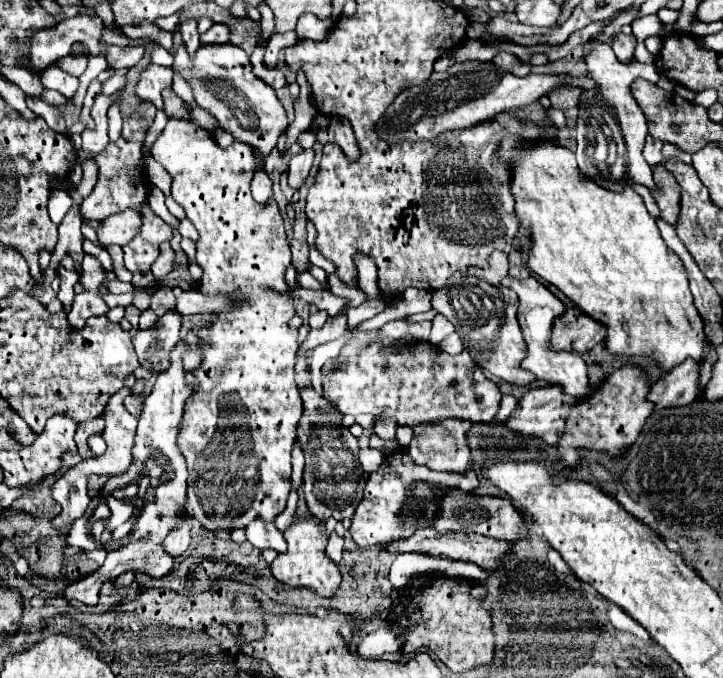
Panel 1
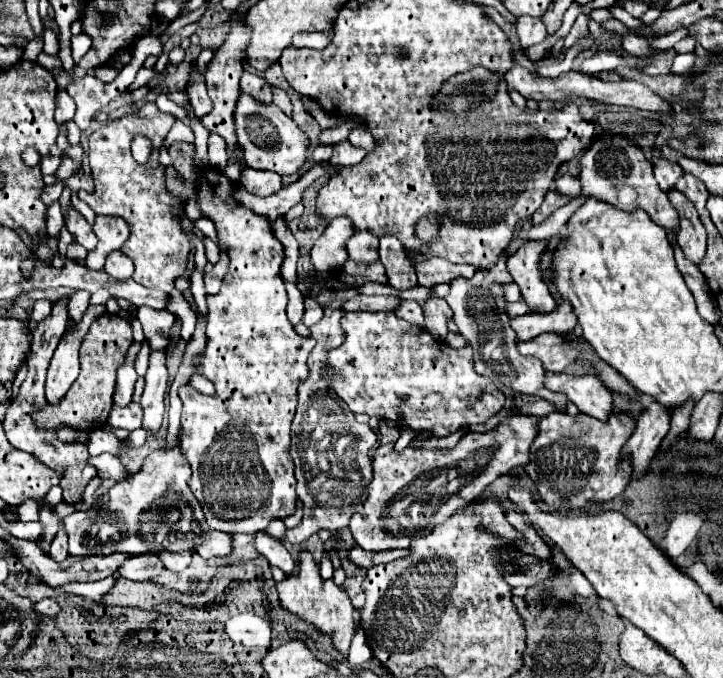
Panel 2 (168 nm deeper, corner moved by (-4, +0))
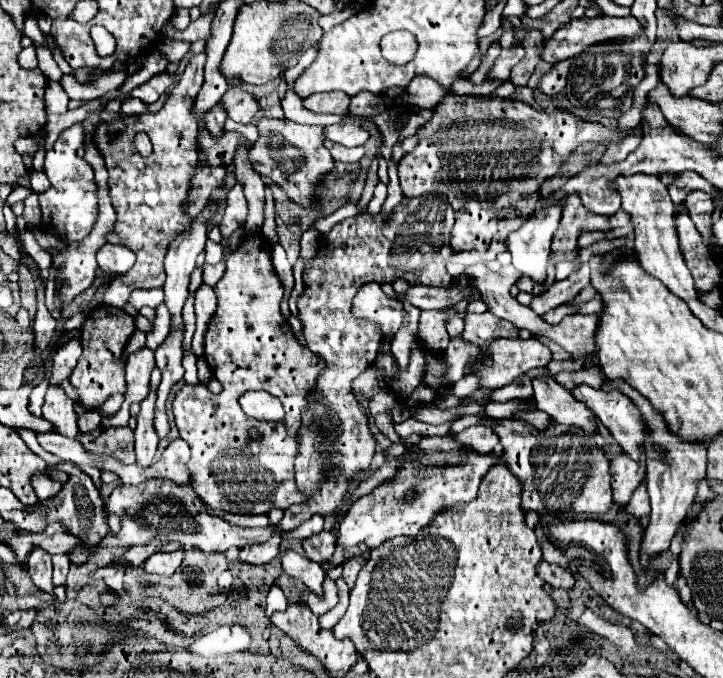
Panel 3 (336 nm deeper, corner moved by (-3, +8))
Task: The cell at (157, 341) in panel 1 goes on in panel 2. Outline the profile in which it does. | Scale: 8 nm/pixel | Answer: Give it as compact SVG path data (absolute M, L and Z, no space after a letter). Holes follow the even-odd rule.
M165 349L151 351L149 355L149 369L145 375L145 391L141 397L143 407L143 427L147 431L157 431L163 413L165 413L165 391L167 391L167 361L165 361Z

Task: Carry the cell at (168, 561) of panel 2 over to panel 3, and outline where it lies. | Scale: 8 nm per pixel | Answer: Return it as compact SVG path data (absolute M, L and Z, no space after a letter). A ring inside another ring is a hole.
M174 551L174 553L154 553L150 555L142 567L148 573L156 573L156 575L164 575L164 577L172 577L176 573L176 569L180 567L184 557L184 551Z

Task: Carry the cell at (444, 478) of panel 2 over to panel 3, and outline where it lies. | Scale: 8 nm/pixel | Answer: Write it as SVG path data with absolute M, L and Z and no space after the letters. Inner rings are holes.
M394 443L386 451L386 459L392 459L392 457L402 459L404 469L398 471L398 477L394 477L394 481L382 483L370 495L358 499L350 507L350 511L346 513L342 523L338 525L336 551L328 561L322 563L324 571L330 571L334 567L348 563L350 559L360 557L364 551L382 545L390 537L396 537L396 535L414 537L414 535L418 535L420 529L430 525L430 521L434 519L434 515L440 509L454 505L454 503L472 501L476 497L476 491L478 491L482 477L486 475L490 465L494 465L492 455L468 451L464 465L458 465L458 467L424 467L424 465L416 465L414 461L410 461L408 447L410 445L406 445L406 443Z

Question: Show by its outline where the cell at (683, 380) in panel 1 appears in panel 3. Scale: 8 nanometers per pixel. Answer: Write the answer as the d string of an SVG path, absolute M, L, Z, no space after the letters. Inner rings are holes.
M620 453L618 459L610 465L612 471L612 501L618 507L626 507L632 493L638 489L642 479L646 477L646 465L632 461L628 455Z

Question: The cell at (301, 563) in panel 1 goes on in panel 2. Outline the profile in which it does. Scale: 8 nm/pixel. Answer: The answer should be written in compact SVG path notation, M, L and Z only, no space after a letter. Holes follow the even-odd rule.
M307 549L299 551L299 573L285 575L285 579L277 583L277 591L279 591L279 601L287 611L313 623L323 633L329 633L337 649L341 649L341 653L347 655L351 637L355 633L355 607L351 605L349 595L339 585L335 585L333 579L323 579L319 575L319 565L313 559L311 551Z

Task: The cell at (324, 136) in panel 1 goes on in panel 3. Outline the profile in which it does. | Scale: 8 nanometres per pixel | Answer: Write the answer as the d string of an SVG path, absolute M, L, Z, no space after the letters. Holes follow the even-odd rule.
M328 139L324 141L324 146L332 153L334 161L340 161L344 163L355 163L360 161L364 155L364 147L354 147L354 149L346 149L338 143L330 143Z

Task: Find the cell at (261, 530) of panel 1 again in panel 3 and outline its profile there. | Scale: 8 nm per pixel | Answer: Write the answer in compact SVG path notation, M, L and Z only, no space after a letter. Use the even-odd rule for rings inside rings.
M286 551L282 555L282 567L284 567L284 573L288 573L290 577L296 577L300 579L312 593L316 593L320 599L324 597L324 589L322 589L322 583L326 579L326 573L322 571L322 567L314 561L310 561L308 557L304 555L298 555L294 551Z

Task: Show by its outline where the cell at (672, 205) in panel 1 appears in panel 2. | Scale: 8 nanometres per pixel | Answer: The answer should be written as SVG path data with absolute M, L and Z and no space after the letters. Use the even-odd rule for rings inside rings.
M669 189L667 195L679 213L677 241L683 247L685 257L697 265L705 255L707 233L705 233L705 229L697 217L695 207L691 205L691 201L687 201L687 197L683 197L683 193L679 193L677 189Z

